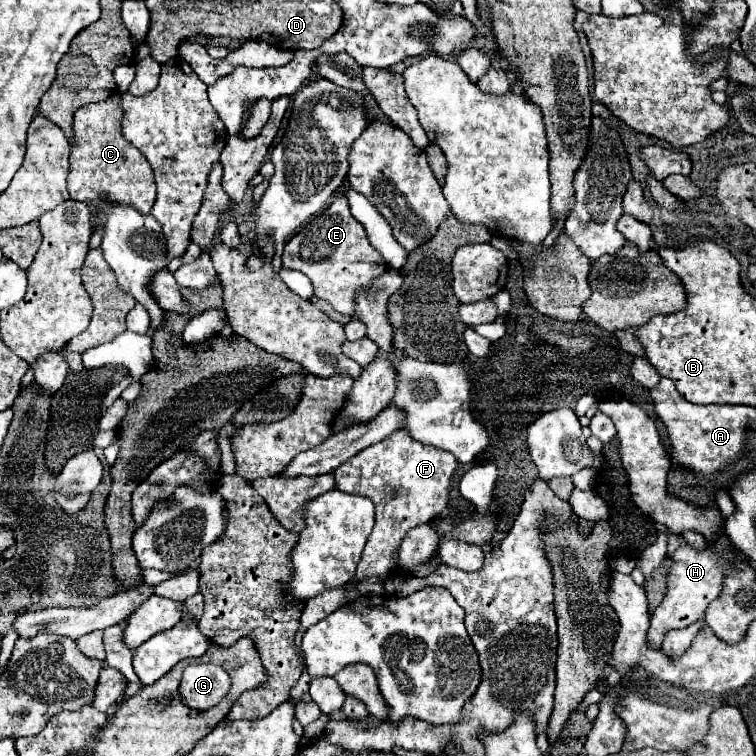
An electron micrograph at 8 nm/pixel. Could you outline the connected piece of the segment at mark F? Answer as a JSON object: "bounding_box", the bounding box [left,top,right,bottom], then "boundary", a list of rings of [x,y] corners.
{"bounding_box":[334,432,458,580],"boundary":[[[400,432],[400,436],[388,436],[386,440],[364,448],[334,472],[338,490],[368,496],[376,506],[376,526],[366,542],[356,570],[356,580],[370,576],[386,580],[390,576],[392,568],[396,566],[398,546],[408,530],[432,522],[446,510],[448,488],[456,466],[458,460],[454,454],[420,444],[410,438],[410,434]]]}

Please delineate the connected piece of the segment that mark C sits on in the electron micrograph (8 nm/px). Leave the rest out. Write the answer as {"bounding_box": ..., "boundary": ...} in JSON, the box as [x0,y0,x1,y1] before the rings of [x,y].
{"bounding_box":[68,94,156,248],"boundary":[[[112,94],[106,102],[82,106],[74,114],[74,144],[70,152],[70,174],[68,174],[68,190],[70,198],[90,202],[98,210],[98,226],[90,238],[90,248],[100,246],[102,236],[102,212],[100,212],[100,196],[112,198],[116,204],[128,204],[138,208],[142,214],[148,214],[156,200],[156,184],[154,172],[144,158],[144,154],[134,148],[120,132],[120,94]]]}

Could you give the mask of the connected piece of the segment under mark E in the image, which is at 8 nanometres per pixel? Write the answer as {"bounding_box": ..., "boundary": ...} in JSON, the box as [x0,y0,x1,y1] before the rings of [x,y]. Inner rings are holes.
{"bounding_box":[282,196,386,316],"boundary":[[[336,196],[334,202],[314,220],[310,220],[282,252],[282,266],[298,270],[314,284],[314,294],[332,304],[344,316],[356,316],[354,304],[360,290],[368,288],[380,274],[386,272],[386,262],[372,248],[364,226],[350,214],[346,196]]]}

